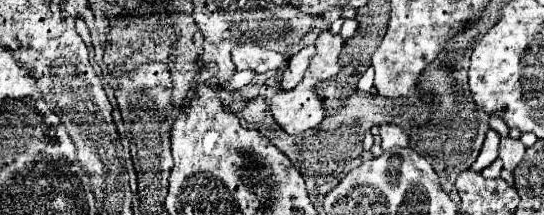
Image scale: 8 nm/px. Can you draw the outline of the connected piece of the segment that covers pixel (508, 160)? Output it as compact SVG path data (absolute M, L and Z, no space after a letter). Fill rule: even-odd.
M502 138L502 142L500 142L500 160L503 162L504 169L513 172L522 160L522 156L524 156L524 144L520 140Z

